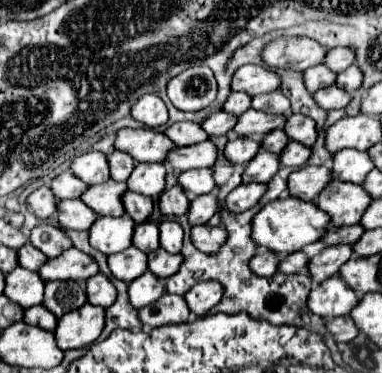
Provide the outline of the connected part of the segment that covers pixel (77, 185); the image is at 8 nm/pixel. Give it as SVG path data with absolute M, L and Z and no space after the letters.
M64 171L52 179L50 189L56 199L76 199L86 191L86 183L76 179L70 171Z

